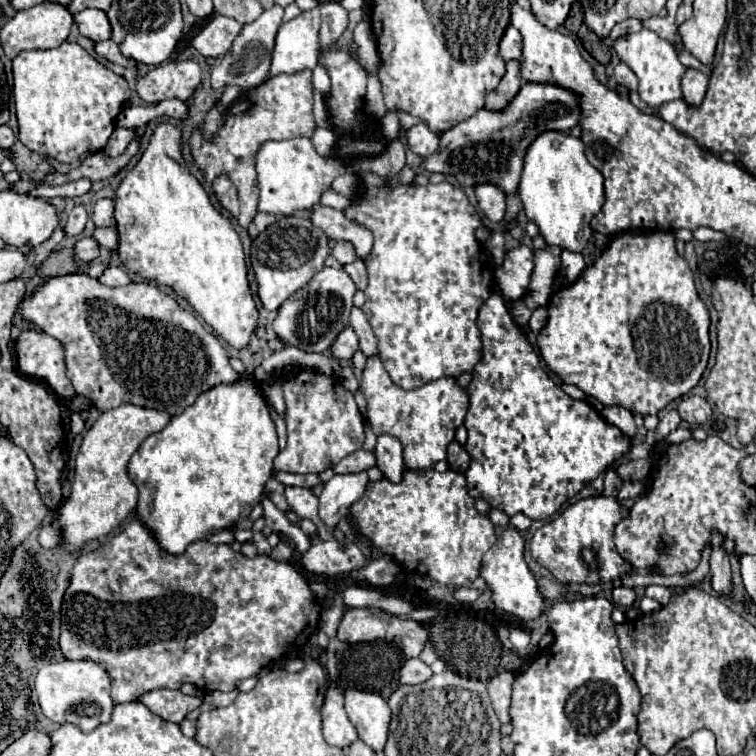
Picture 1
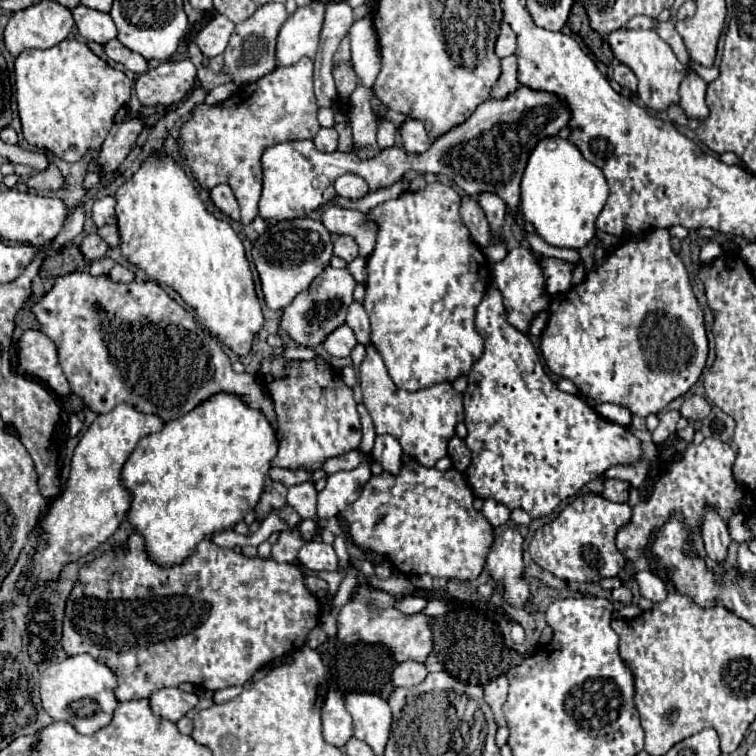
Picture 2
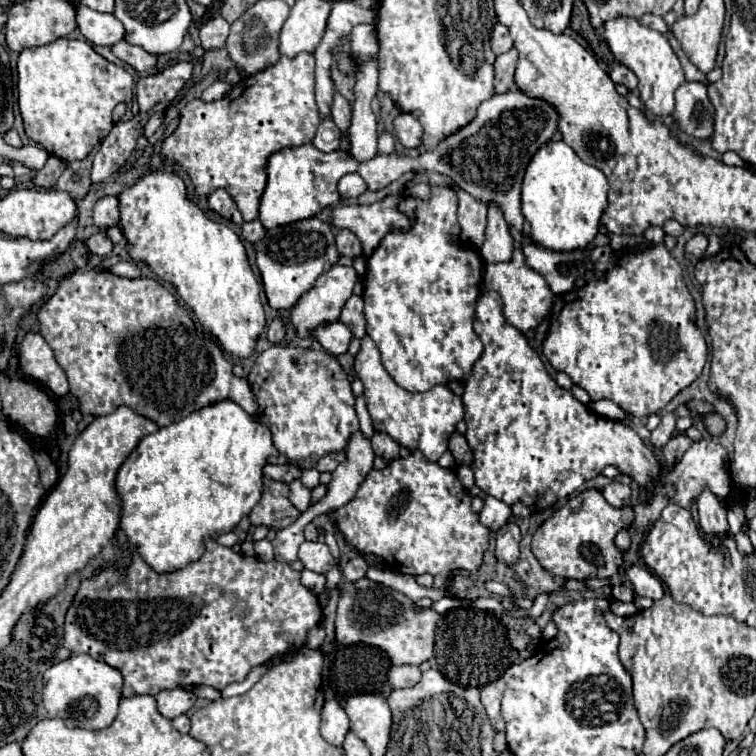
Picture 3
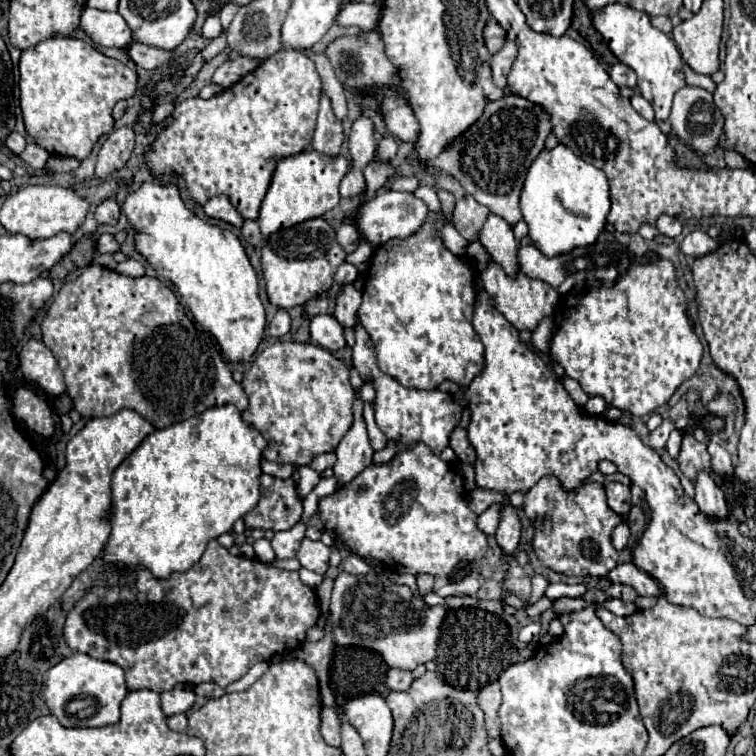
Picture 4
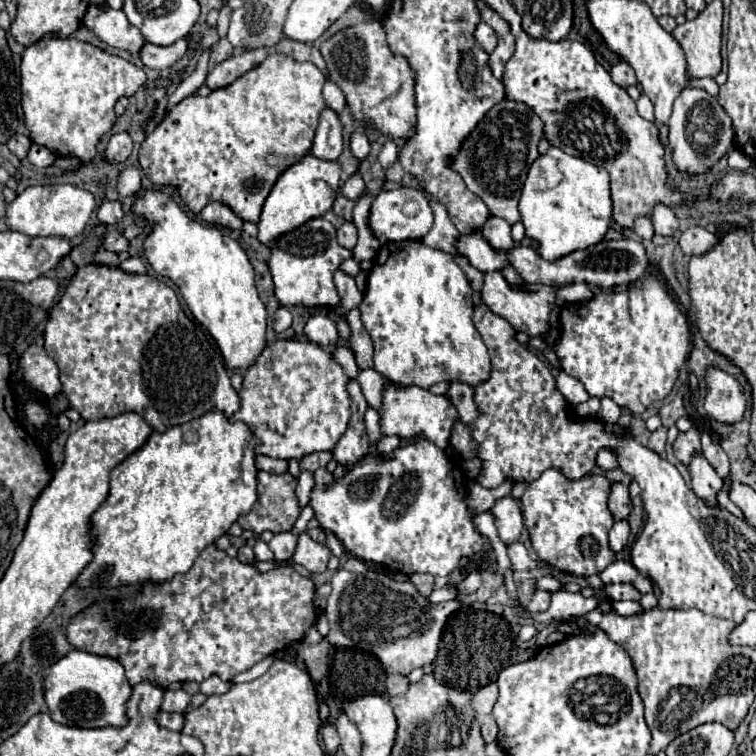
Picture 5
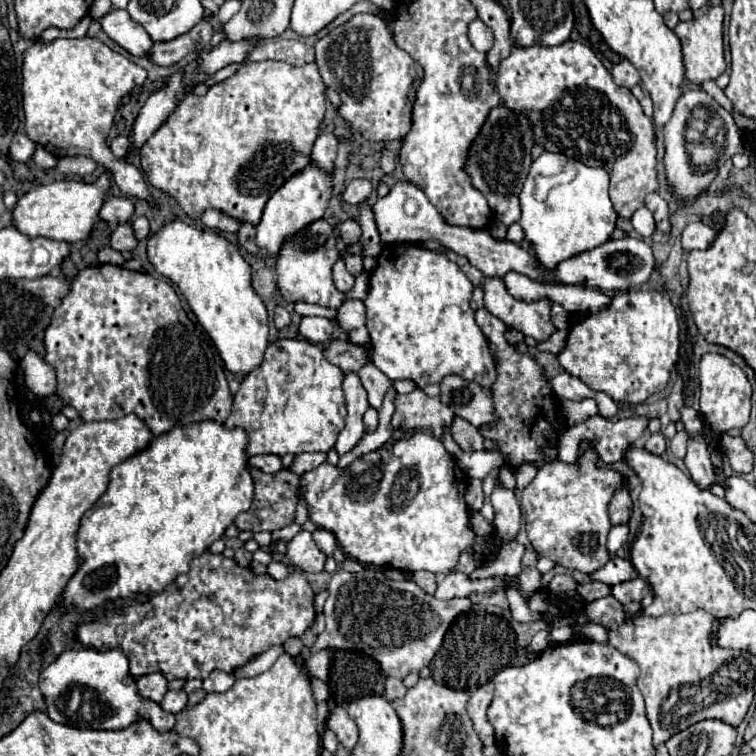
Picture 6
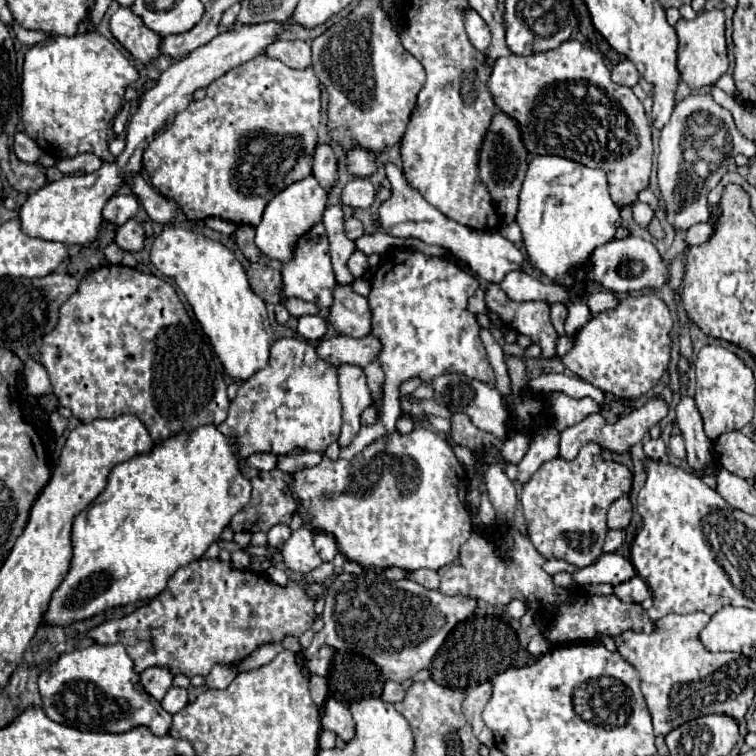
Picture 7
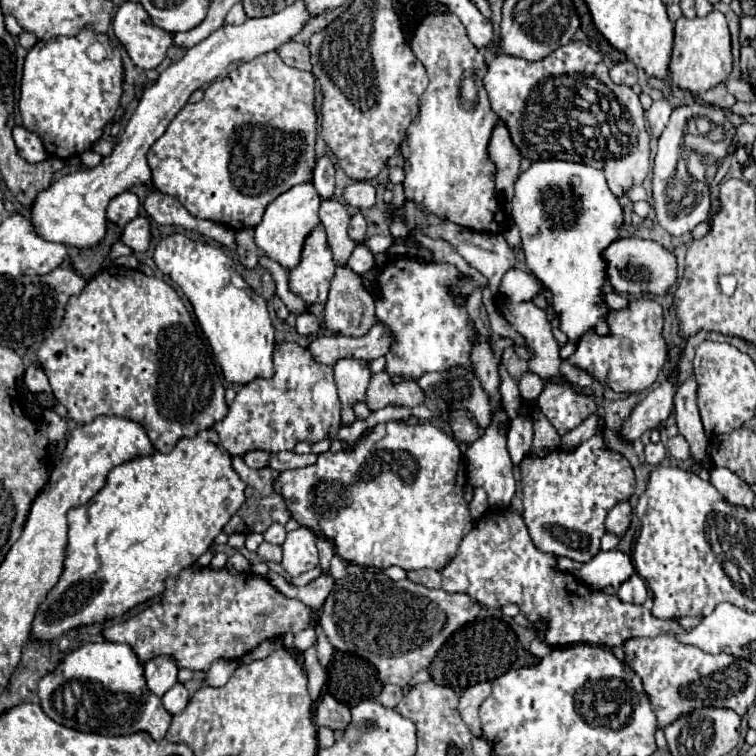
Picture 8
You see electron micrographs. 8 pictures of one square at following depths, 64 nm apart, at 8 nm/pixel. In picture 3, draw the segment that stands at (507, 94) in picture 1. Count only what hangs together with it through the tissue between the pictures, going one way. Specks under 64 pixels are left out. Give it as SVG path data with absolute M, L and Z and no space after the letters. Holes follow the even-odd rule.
M510 48L508 52L496 56L496 62L494 62L494 70L496 70L494 88L496 88L498 94L504 94L514 86L516 60L518 60L518 50L516 48Z

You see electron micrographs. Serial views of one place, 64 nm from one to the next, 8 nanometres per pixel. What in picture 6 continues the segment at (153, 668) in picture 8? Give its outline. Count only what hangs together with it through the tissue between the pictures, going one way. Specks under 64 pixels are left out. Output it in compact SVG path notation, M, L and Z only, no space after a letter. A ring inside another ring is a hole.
M160 672L144 674L138 678L138 692L144 698L160 702L164 698L164 694L168 692L168 680Z

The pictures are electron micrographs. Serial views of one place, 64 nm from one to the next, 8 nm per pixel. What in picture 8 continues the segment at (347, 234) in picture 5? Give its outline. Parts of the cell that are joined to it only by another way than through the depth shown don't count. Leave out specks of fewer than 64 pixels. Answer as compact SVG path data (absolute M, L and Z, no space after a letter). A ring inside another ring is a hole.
M358 212L356 216L352 216L350 228L348 228L348 236L350 236L350 240L354 240L356 244L366 238L366 218L364 218L364 214Z

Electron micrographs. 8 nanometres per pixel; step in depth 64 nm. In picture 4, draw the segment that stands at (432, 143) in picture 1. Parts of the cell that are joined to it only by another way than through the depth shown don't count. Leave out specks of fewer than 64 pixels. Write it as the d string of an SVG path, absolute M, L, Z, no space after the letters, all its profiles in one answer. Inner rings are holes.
M378 28L370 30L366 36L358 34L358 36L342 36L342 38L336 38L334 42L328 44L326 48L326 56L340 80L340 84L348 90L354 92L356 98L366 98L366 96L372 96L372 98L378 98L380 96L380 104L382 106L382 116L384 116L384 124L386 124L386 130L404 140L404 142L416 142L418 138L418 120L412 112L412 106L410 102L406 100L406 94L404 94L404 88L400 88L400 78L396 76L398 68L390 62L390 58L386 56L384 52L384 42L382 42L382 34Z

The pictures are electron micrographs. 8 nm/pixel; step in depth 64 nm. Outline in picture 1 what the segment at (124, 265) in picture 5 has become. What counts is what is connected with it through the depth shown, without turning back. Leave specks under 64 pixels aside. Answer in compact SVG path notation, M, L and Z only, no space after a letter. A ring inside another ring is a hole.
M110 266L110 268L100 276L100 282L106 284L106 286L126 286L126 284L130 284L132 280L130 280L130 276L128 276L128 272L126 272L124 268L120 268L120 266Z

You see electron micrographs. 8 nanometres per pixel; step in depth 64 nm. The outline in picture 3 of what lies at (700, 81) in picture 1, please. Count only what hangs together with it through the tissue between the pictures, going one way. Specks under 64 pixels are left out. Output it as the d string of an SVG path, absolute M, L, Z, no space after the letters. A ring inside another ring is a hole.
M684 82L676 90L676 106L672 118L676 120L682 132L698 140L710 140L714 132L714 122L712 122L710 98L706 94L706 86L700 82ZM698 104L704 104L706 108L702 114L696 110Z

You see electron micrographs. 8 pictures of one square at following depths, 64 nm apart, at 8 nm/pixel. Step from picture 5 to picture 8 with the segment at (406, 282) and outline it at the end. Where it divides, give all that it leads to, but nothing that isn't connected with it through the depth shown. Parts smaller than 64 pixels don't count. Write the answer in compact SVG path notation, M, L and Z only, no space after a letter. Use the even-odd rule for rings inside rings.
M394 256L384 266L380 274L380 296L376 300L376 318L384 322L396 338L396 344L386 354L386 370L392 374L394 380L406 378L420 378L426 372L442 372L454 366L468 366L470 368L470 318L466 308L454 308L454 292L474 292L478 286L468 278L460 282L456 276L460 272L450 264L434 264L422 262L410 256Z

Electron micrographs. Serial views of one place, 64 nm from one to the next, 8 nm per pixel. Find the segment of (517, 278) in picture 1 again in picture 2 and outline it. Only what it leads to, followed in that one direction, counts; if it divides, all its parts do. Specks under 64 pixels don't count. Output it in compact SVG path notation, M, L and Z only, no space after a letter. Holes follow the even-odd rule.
M524 246L510 250L502 262L492 264L490 284L502 292L508 322L512 326L516 326L520 332L528 332L534 316L542 310L548 310L548 306L550 306L550 296L546 292L546 280L542 276L542 270L538 268L538 264L534 264L532 250L528 250Z

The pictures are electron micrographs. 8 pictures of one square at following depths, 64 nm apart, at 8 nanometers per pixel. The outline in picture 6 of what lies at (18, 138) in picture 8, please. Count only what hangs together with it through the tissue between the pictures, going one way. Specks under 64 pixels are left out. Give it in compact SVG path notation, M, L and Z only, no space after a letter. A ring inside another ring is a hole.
M16 134L12 138L12 144L10 144L10 154L14 160L18 162L30 162L32 156L34 156L34 150L36 150L36 144L26 136L26 134Z

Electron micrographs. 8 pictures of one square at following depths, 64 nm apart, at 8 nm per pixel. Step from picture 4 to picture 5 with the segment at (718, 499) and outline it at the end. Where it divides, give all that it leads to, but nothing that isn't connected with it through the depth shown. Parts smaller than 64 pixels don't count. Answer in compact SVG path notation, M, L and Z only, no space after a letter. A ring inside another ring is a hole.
M696 452L688 462L688 472L692 476L690 484L696 496L702 496L702 500L710 500L710 504L716 504L716 494L718 490L722 490L722 478L708 464L708 460Z

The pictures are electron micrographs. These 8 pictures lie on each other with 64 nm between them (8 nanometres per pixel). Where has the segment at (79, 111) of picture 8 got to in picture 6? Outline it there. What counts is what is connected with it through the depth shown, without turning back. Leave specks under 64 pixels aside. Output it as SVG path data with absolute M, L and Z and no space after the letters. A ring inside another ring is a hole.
M56 38L52 42L34 42L26 52L24 52L24 68L22 68L22 104L24 104L24 116L26 116L26 134L32 142L40 144L46 148L50 154L56 158L64 156L88 156L102 164L104 168L112 170L114 182L120 186L122 194L134 196L140 200L152 202L150 190L140 174L140 170L132 164L127 164L124 160L116 158L108 144L106 136L110 128L114 126L114 116L118 112L118 104L124 96L128 96L136 86L142 86L146 80L146 70L130 62L126 56L114 52L108 48L104 42L96 38Z

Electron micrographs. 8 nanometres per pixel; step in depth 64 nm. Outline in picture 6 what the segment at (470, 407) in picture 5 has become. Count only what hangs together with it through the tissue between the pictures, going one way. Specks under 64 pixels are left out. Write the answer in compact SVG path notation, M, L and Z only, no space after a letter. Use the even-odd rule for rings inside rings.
M452 374L440 382L440 400L442 404L450 406L454 414L466 418L476 428L494 428L494 400L488 400L488 390L484 386Z

